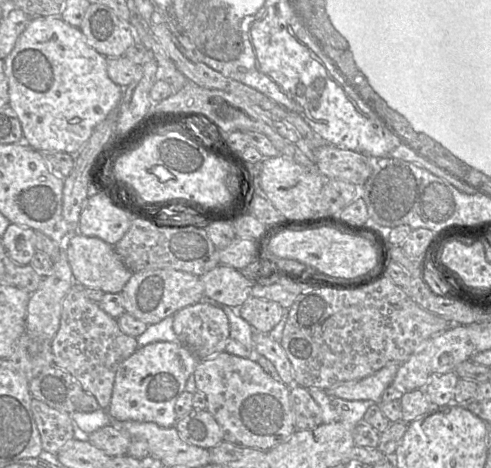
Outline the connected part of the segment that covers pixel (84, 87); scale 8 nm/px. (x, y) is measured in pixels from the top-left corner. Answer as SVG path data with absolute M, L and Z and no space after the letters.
M60 16L34 17L17 39L11 53L4 59L5 74L8 79L9 106L16 112L22 126L23 141L40 152L76 153L91 137L95 127L101 123L120 103L123 89L115 84L107 74L107 59L86 43L85 36L79 27L66 23Z

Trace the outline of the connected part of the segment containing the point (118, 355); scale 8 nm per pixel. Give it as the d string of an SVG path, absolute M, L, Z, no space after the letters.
M74 283L63 300L60 326L51 341L53 364L74 376L83 390L97 399L100 408L107 409L119 365L139 346L136 337L122 332L115 318L86 297L85 288Z

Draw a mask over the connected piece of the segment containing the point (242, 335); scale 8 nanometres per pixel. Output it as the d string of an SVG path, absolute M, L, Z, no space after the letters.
M206 298L200 302L220 307L227 315L230 323L230 334L225 351L257 362L258 354L254 347L254 329L238 314L238 308L231 308L213 299Z

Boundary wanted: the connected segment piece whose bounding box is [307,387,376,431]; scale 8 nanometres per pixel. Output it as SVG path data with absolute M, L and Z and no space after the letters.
M317 387L307 389L321 408L324 424L340 422L351 431L363 421L367 409L376 404L373 400L345 400Z

